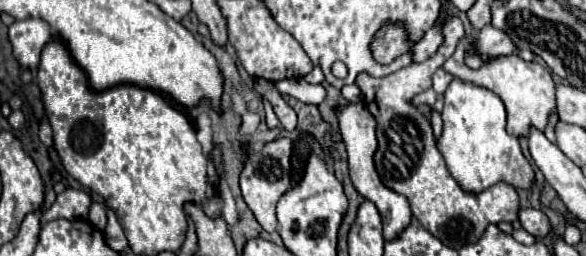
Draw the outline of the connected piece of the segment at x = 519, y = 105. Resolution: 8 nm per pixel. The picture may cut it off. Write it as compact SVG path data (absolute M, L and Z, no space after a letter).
M471 36L461 38L453 56L443 64L443 70L447 70L455 78L461 78L465 82L471 82L471 84L477 84L477 86L483 86L483 88L495 92L505 105L507 112L506 131L509 134L528 137L531 126L543 130L549 114L557 112L555 82L553 82L549 70L545 66L541 66L539 62L525 62L517 54L491 58L481 68L473 70L465 64L465 54L473 52L473 50L475 50L475 40Z

